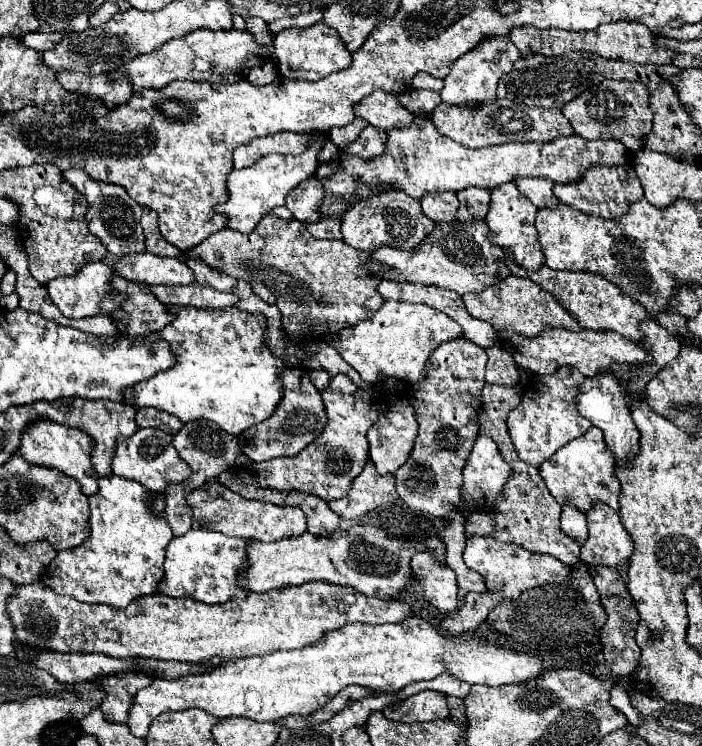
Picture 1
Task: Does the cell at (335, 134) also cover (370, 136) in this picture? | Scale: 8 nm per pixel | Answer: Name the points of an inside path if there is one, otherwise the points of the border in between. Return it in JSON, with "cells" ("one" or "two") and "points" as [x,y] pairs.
{"cells":"two","points":[[344,151],[346,146],[359,137],[365,127],[368,127],[368,124]]}

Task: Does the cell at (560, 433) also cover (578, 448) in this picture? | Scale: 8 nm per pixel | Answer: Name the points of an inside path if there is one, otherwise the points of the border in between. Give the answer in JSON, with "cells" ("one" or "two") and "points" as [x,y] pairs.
{"cells":"two","points":[[539,468],[561,447],[568,445],[573,439],[577,439],[577,437],[587,433],[592,426]]}

